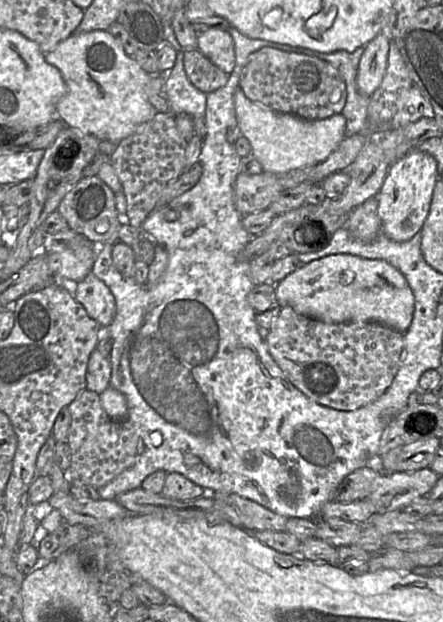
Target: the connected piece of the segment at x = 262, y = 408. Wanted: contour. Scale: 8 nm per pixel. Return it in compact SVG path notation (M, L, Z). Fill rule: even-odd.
M231 26L227 29L227 31L230 33L234 41L235 67L233 71L229 73L229 79L223 87L206 94L205 125L207 134L203 141L198 161L201 163L203 168L201 178L193 188L172 199L168 205L157 206L147 216L140 228L140 230L142 230L147 236L153 239L154 243L162 246L167 252L168 264L165 272L159 278L159 281L154 287L138 285L134 278L123 277L115 267L112 260L112 245L98 246L98 252L92 268L92 273L107 285L116 301L115 318L107 328L103 328L102 334L108 335L113 340L112 351L109 357L112 368L110 386L120 391L126 397L128 405L126 420L134 426L140 440L138 444L138 458L135 463L130 468L124 470L111 482L97 489L97 492L102 500L115 500L115 498L122 493L140 488L144 479L151 473L163 470L166 473L179 473L183 475L193 483L206 490L206 494L237 494L242 498L254 501L286 518L297 517L317 519L316 517L318 516L322 506L329 501L333 501L334 493L347 475L357 469L367 466L377 466L378 468L380 438L384 428L390 421L393 420L394 414L392 414L391 407L386 407L387 401L382 401L384 398L383 394L375 401L352 411L341 411L314 402L289 381L284 372L270 355L265 340L261 338L264 333L269 332L269 330L263 327L258 327L255 319L256 311L248 304L247 301L247 295L255 287L251 277L250 262L238 260L239 253L252 240L253 236L243 227L243 216L236 209L234 203L234 184L237 176L241 173L241 157L236 151L236 142L239 137L242 136L236 118L234 94L235 90L240 86L241 71L248 56L260 48L272 47L288 52L313 55L325 60L335 67L345 81L347 99L341 112L341 114L346 118L345 136L349 137L358 133L366 134L367 109L370 97L360 94L356 85L358 65L365 50L365 46L358 47L353 52L338 50L331 53L323 53L305 47L291 46L263 39L252 39L243 35L240 31ZM171 209L179 212L179 218L173 222L165 220L166 212Z

